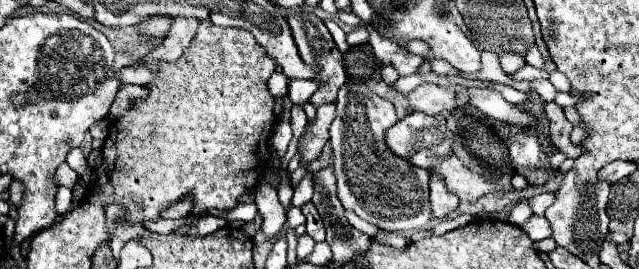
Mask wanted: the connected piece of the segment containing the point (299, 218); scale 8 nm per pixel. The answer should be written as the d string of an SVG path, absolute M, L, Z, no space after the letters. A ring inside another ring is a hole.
M291 207L286 213L288 229L283 233L279 233L279 237L286 237L289 229L296 229L298 226L305 224L305 216L302 211L298 207Z

